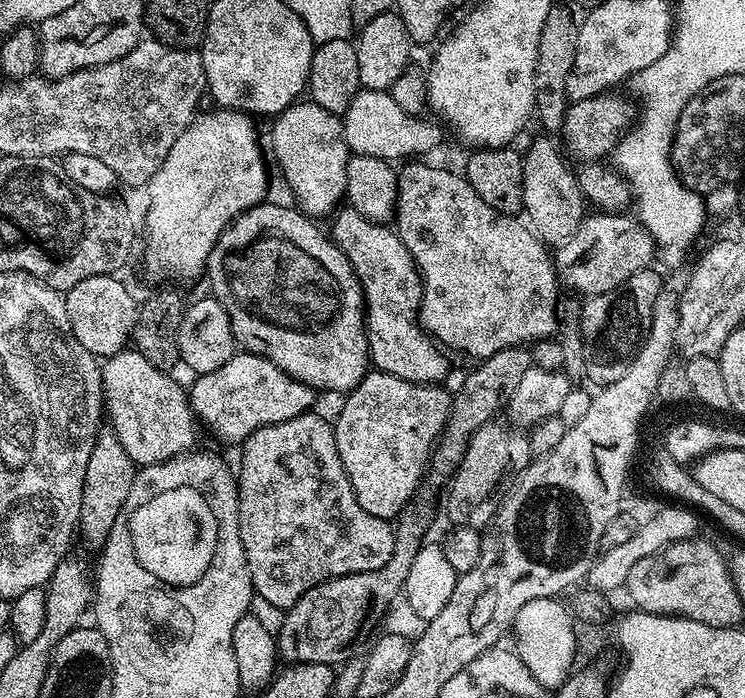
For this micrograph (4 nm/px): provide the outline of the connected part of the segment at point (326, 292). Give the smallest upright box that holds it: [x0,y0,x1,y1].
[208,202,370,394]

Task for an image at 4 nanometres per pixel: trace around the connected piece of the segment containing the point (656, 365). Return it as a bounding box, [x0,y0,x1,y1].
[576,302,680,497]

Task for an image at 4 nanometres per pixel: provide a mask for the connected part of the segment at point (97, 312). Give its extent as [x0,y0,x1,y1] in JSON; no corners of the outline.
[64,275,138,358]

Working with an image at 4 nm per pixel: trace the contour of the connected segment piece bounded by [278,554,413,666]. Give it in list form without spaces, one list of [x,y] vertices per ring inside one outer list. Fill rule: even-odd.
[[[397,554],[390,558],[386,567],[378,572],[360,572],[357,576],[339,576],[322,582],[296,599],[284,614],[284,624],[278,633],[278,656],[288,664],[343,665],[364,643],[376,628],[376,623],[385,619],[393,600],[401,595],[404,579],[410,576],[413,557]],[[344,584],[348,584],[348,604],[344,604]]]

